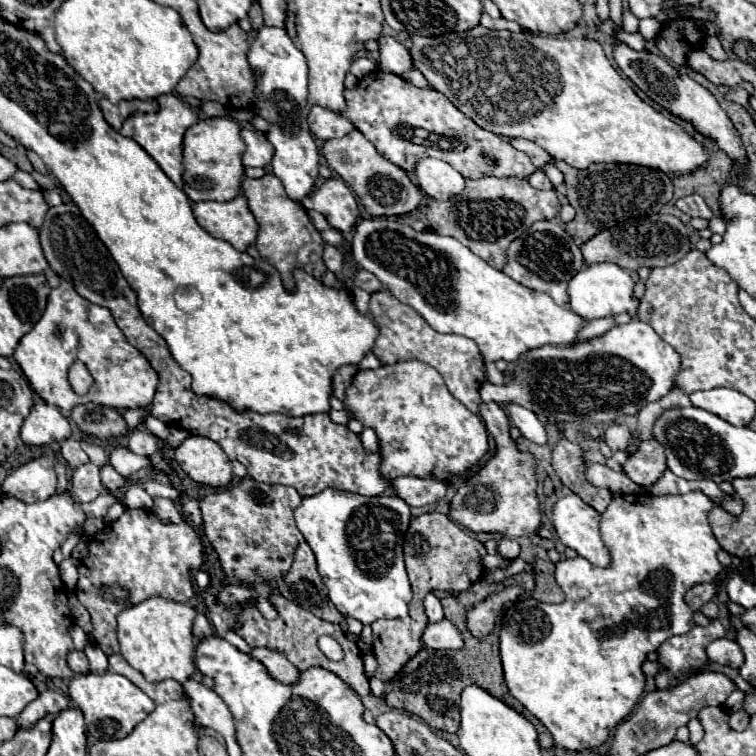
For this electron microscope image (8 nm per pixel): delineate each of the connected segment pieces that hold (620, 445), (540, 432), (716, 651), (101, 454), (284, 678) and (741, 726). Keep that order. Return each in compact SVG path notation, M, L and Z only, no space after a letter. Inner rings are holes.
M612 423L606 429L606 443L612 451L626 451L632 435L624 423Z
M506 403L504 409L508 411L510 423L516 425L526 439L530 439L534 443L546 443L546 431L532 411L528 411L526 407L516 405L516 403Z
M716 639L706 647L706 655L710 661L716 661L720 665L728 665L732 669L738 669L744 663L744 655L734 639Z
M85 440L81 442L81 446L88 455L89 460L99 468L102 468L108 463L108 455L101 447Z
M262 647L262 649L252 649L250 655L256 661L260 661L280 683L292 683L298 679L298 669L284 657L284 653Z
M736 711L736 713L730 713L730 727L734 731L744 731L750 723L750 717L744 713L744 711Z

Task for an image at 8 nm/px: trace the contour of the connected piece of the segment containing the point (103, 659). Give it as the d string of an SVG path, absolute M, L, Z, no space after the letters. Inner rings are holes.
M86 643L86 653L88 653L88 661L92 671L102 673L104 669L108 669L108 657L102 653L100 647L96 647L94 643Z

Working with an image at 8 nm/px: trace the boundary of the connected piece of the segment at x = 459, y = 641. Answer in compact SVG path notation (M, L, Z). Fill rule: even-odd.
M450 619L430 623L422 635L422 641L424 641L424 647L432 647L432 649L462 649L464 647L462 633Z

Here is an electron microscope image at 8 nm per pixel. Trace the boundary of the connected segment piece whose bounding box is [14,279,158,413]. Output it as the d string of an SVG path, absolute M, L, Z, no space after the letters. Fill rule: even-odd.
M60 279L60 285L50 291L46 311L42 313L40 321L20 339L14 359L22 367L34 391L46 403L64 409L64 413L70 413L76 405L88 401L114 409L148 407L158 385L158 373L150 367L146 357L128 343L112 313L100 305L84 301L84 297L72 289L72 283L64 279ZM74 361L82 361L94 377L94 383L86 395L76 395L68 383L66 375Z

